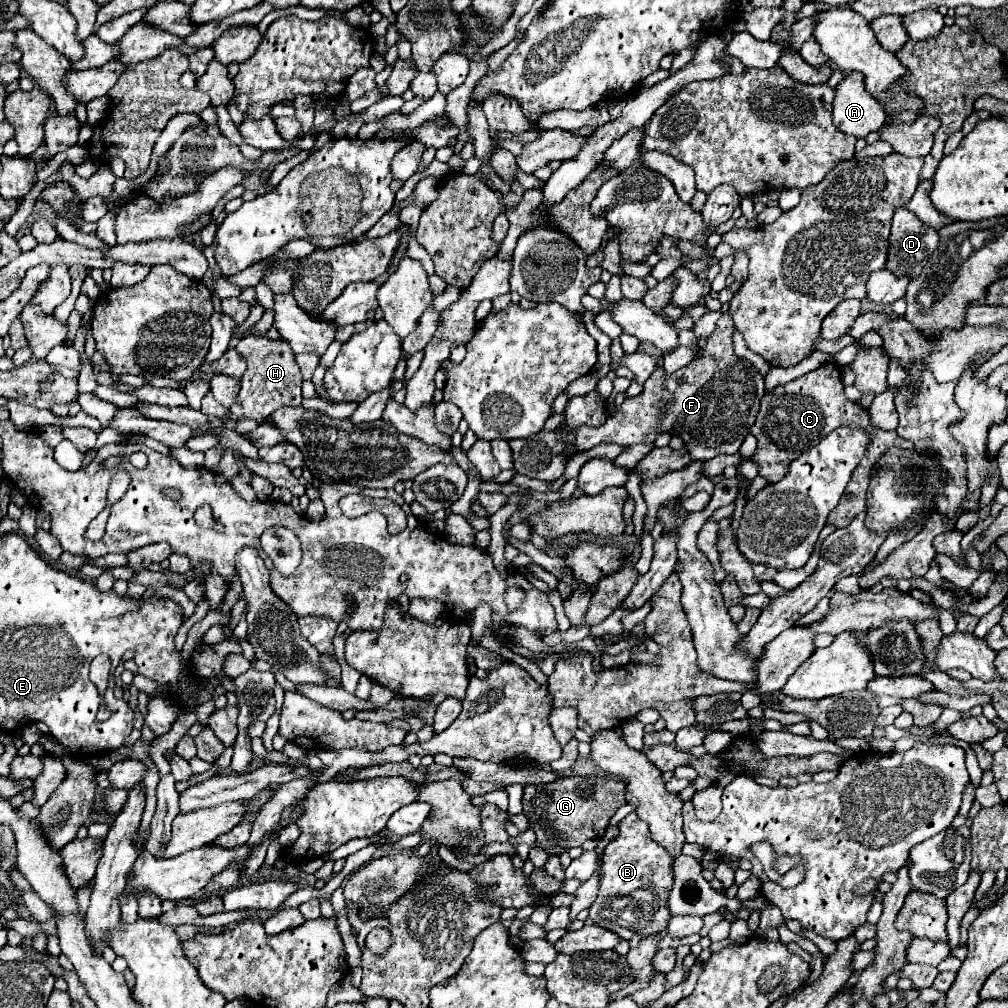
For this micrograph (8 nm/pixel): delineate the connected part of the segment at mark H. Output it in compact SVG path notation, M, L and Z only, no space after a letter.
M246 336L236 346L238 354L246 358L248 370L240 380L240 392L236 402L230 406L230 412L236 418L250 418L258 424L264 424L266 416L270 416L276 408L282 406L300 406L300 386L302 374L298 364L294 362L294 354L286 340L270 340L264 336Z

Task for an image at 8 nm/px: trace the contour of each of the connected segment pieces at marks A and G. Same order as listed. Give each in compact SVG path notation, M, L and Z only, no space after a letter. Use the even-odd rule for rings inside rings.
M862 72L848 74L836 88L834 124L856 138L866 138L884 126L884 108L866 92Z
M578 776L562 778L546 786L526 786L522 804L524 814L536 832L534 848L540 848L550 856L560 856L570 848L582 846L586 840L602 838L614 812L626 804L624 794L626 784L610 776Z

